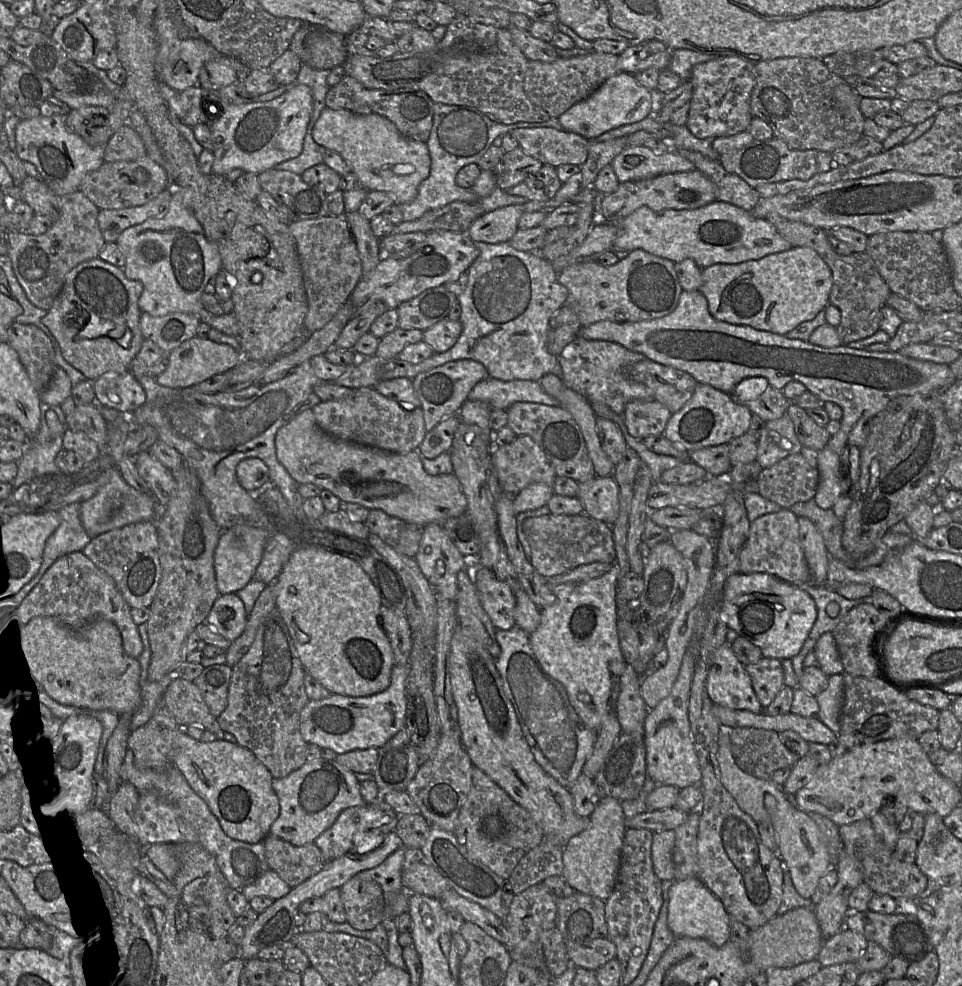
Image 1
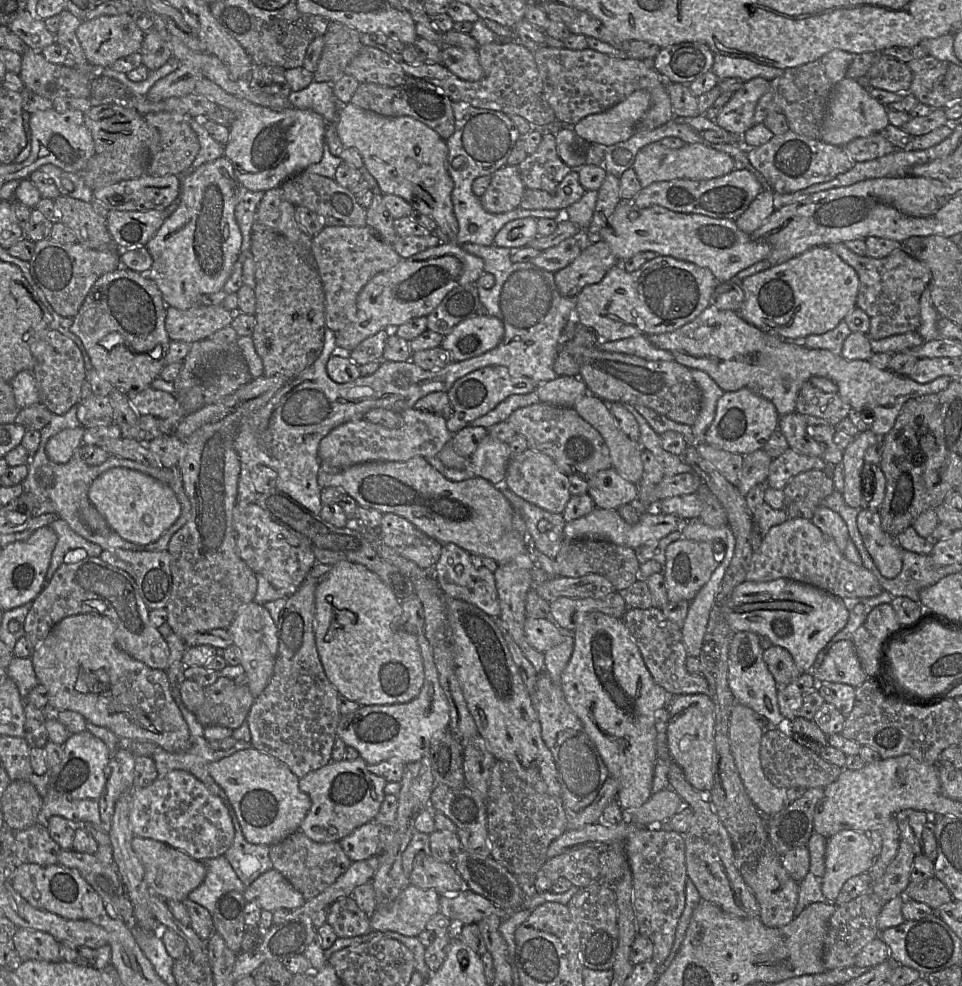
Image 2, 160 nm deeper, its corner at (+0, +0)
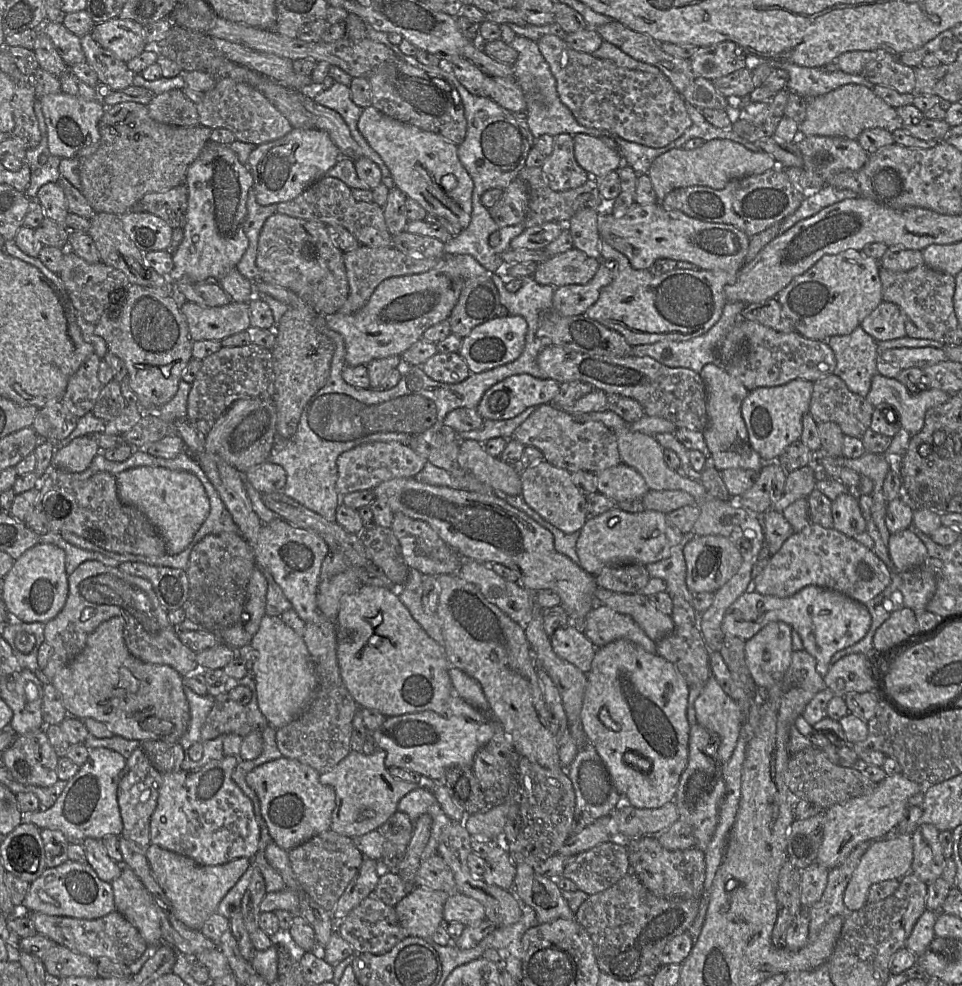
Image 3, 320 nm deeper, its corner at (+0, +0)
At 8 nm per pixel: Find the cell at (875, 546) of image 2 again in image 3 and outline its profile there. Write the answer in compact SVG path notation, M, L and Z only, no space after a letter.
M913 528L891 534L887 549L897 572L909 571L928 561L926 546Z

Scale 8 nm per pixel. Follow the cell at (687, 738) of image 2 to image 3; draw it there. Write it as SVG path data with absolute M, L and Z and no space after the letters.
M713 677L708 679L693 707L698 724L719 736L718 756L726 762L735 750L744 724L743 711Z

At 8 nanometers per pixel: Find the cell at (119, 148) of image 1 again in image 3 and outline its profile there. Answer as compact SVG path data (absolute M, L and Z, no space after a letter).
M170 90L155 95L147 107L151 118L160 123L174 126L199 125L196 105L182 90Z

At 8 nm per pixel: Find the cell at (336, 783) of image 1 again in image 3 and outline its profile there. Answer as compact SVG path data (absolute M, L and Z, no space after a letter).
M376 750L370 755L351 751L332 769L320 774L320 783L332 787L336 795L330 831L354 838L378 830L398 810L399 801L407 793L417 788L416 784L393 777L385 765L385 758L386 752L383 750Z

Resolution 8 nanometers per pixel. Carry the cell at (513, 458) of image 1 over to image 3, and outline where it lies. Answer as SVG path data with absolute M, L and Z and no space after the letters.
M544 459L529 467L520 468L520 478L521 495L532 509L567 534L580 532L588 520L587 497L573 483L569 471L554 466Z

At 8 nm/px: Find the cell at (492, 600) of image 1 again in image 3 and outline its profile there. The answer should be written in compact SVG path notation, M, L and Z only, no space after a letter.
M574 626L558 628L550 637L550 642L557 656L575 665L585 674L590 671L598 647Z

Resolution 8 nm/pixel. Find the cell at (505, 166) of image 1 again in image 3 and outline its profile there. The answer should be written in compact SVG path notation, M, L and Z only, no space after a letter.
M570 134L555 137L553 151L546 156L541 168L554 191L578 188L591 177L575 159L574 140Z

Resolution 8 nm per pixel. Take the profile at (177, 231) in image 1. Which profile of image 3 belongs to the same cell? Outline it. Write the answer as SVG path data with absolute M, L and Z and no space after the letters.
M209 141L187 170L185 185L188 202L186 222L182 228L183 238L177 248L171 251L174 267L167 275L174 284L180 281L219 282L231 269L237 267L249 246L244 223L247 216L248 193L253 187L253 176L247 163L241 163L229 145Z

